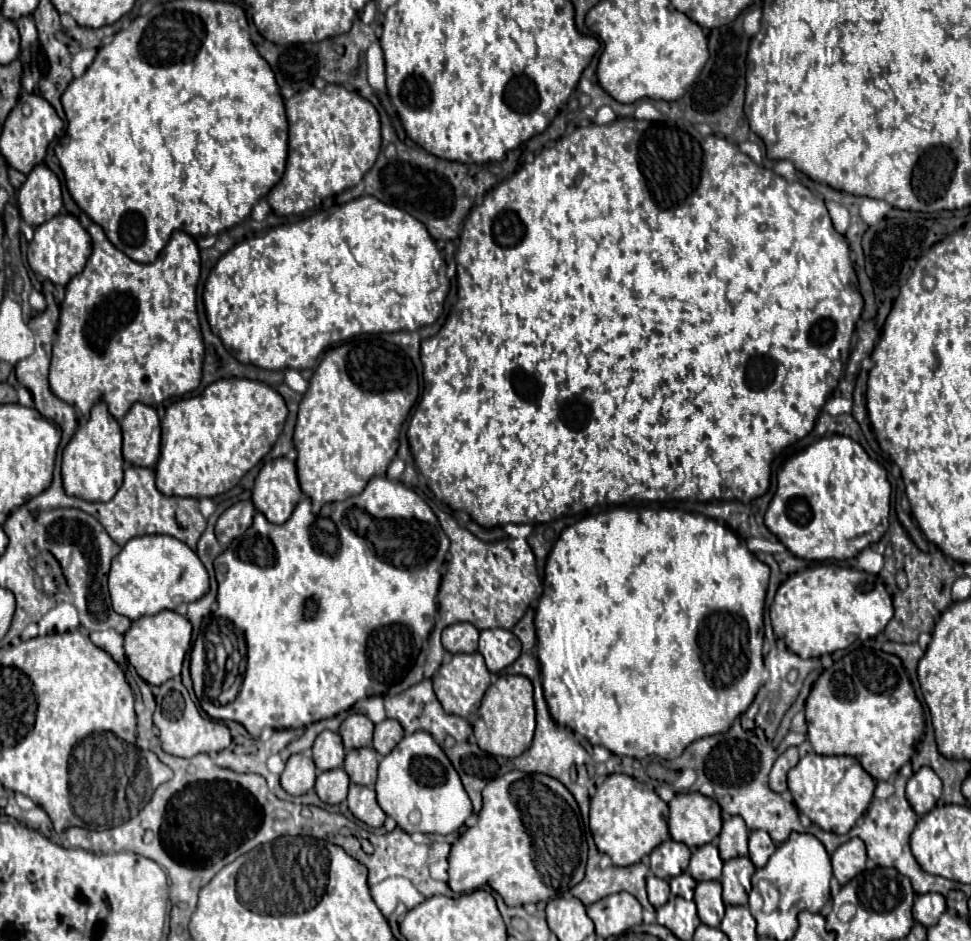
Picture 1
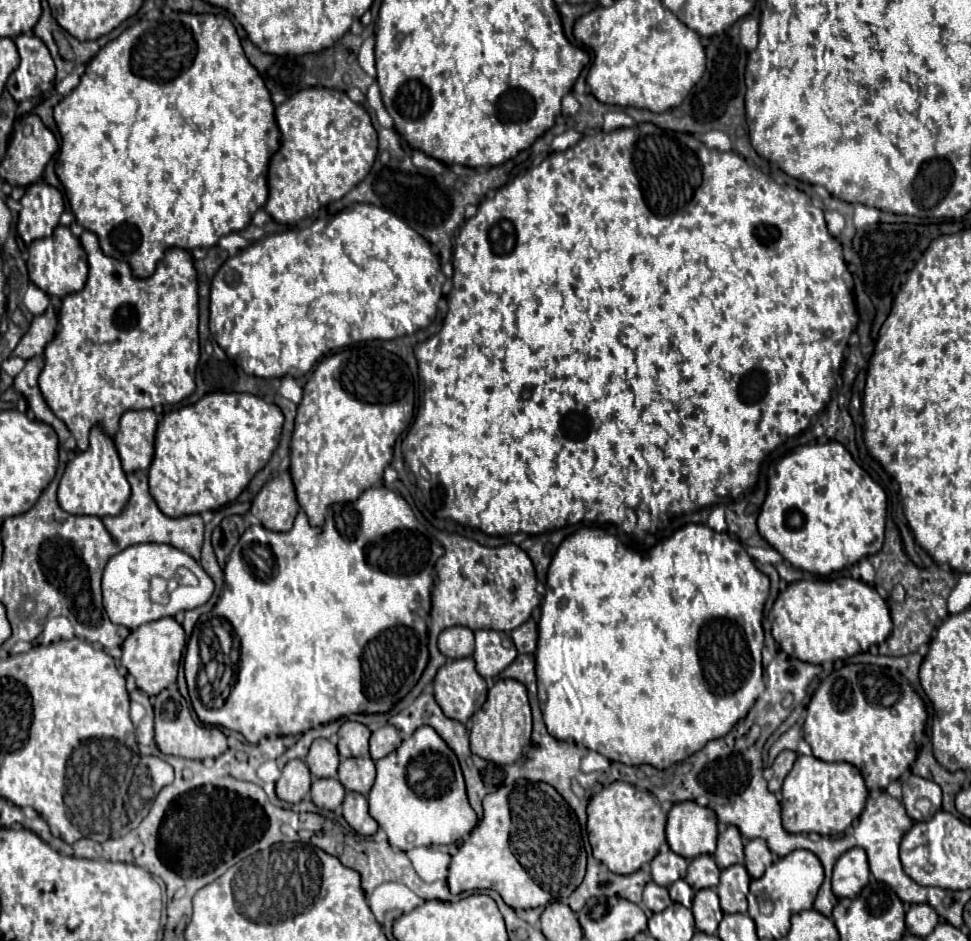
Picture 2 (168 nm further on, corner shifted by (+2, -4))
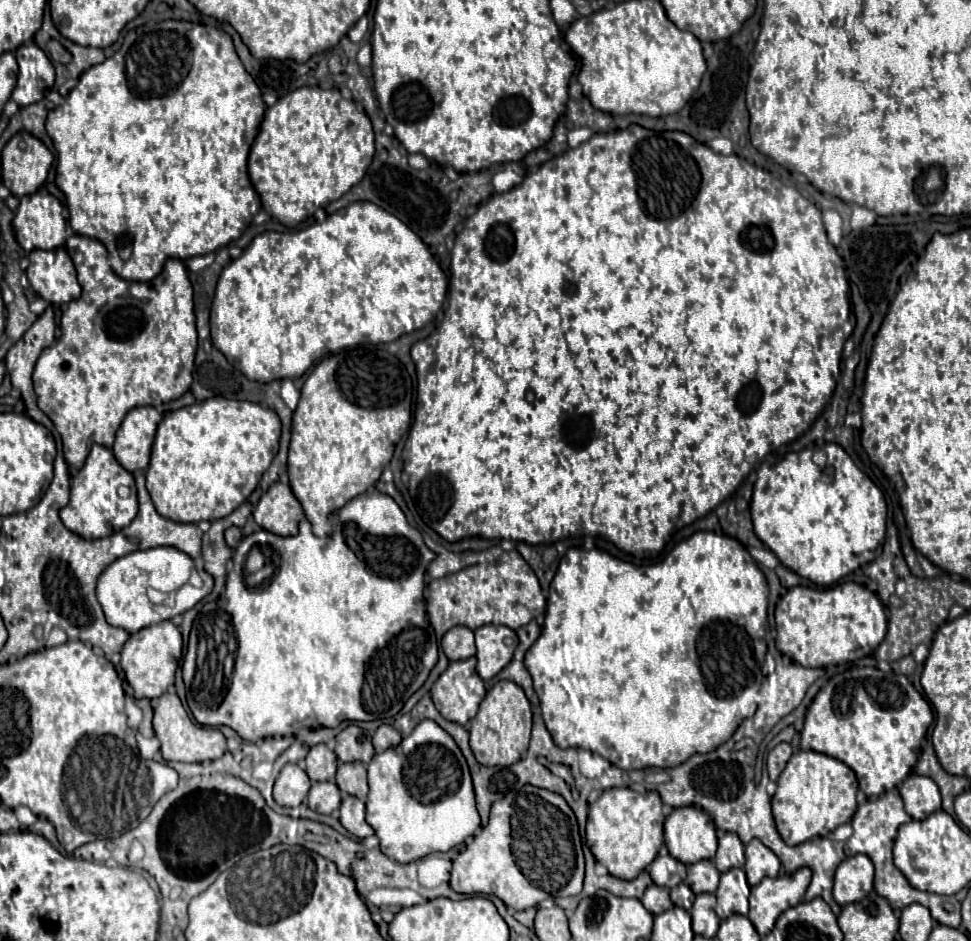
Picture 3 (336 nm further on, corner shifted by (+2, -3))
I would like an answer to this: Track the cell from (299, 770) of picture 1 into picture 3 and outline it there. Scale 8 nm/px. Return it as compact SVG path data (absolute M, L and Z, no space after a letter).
M287 763L275 779L273 799L281 807L299 807L305 801L309 787L311 781L307 773L299 765Z

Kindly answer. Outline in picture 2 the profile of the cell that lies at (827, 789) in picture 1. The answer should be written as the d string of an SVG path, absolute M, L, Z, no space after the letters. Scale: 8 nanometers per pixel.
M799 756L793 770L787 774L783 788L783 826L787 832L807 834L817 832L821 836L837 836L853 824L853 820L865 808L869 790L861 772L847 762L823 762L815 756Z

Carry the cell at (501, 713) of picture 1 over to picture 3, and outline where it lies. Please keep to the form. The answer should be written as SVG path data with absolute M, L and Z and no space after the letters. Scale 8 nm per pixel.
M497 681L483 699L479 713L473 717L471 727L471 749L481 765L509 767L521 759L529 747L531 737L531 707L523 689L513 681Z

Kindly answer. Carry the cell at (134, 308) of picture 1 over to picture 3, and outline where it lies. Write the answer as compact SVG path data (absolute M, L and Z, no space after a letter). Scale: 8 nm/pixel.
M71 235L65 243L65 249L75 263L83 295L65 305L61 317L61 339L47 347L37 359L33 383L39 409L59 431L65 461L71 467L71 473L75 473L85 463L85 449L89 449L93 443L99 443L107 449L113 447L115 431L119 429L127 411L151 405L151 401L155 405L169 403L189 391L197 349L197 329L193 313L193 289L183 261L169 259L153 281L137 283L125 281L111 271L107 249L97 239Z

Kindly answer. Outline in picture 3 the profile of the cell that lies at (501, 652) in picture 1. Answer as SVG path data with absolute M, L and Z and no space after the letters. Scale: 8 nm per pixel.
M483 625L475 631L477 643L477 673L489 681L493 679L513 657L519 645L519 637L505 625Z

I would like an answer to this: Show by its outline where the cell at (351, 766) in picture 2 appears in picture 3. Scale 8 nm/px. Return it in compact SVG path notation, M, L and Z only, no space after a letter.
M359 761L339 763L335 783L343 793L349 793L349 795L365 801L365 797L367 797L367 769Z

